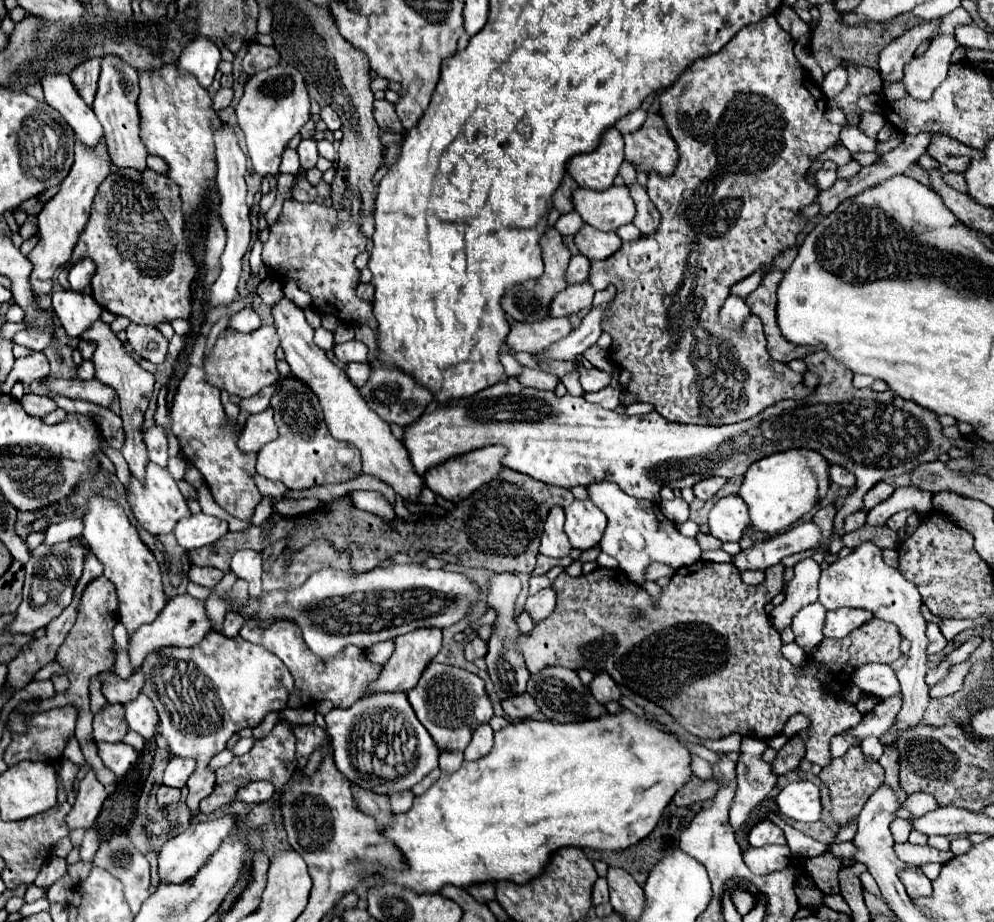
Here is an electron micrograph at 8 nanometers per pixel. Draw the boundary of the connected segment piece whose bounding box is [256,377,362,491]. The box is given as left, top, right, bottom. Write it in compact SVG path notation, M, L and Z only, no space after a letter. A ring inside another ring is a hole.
M280 377L278 379L280 389L276 389L270 407L274 411L274 421L278 425L278 437L270 443L266 443L258 451L258 463L256 471L272 481L282 481L290 489L308 489L312 485L326 485L326 483L344 483L348 479L354 479L362 473L362 459L360 451L354 445L346 445L342 441L336 441L326 427L326 421L322 417L320 401L300 381L298 377ZM342 451L350 451L350 461L346 461Z

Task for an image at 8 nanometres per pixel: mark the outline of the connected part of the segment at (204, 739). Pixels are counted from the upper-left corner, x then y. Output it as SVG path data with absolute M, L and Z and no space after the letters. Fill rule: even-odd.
M208 631L206 637L192 647L166 647L146 657L140 667L146 673L146 693L154 701L160 717L160 735L168 741L168 749L174 757L190 757L196 761L196 769L188 779L188 807L198 809L198 803L214 789L214 771L208 763L214 755L226 749L230 737L246 727L256 727L268 713L284 709L290 691L294 689L292 675L282 661L260 645L248 643L242 637L226 637L218 631Z

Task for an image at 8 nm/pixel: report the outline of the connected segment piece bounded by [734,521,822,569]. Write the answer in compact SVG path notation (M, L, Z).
M802 523L790 531L770 537L766 541L754 543L752 547L734 555L734 565L738 569L768 569L770 565L780 563L784 557L816 549L822 541L820 527L816 523Z

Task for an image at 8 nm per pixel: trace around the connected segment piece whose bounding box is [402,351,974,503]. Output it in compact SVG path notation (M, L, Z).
M824 351L824 373L820 375L820 381L818 381L818 387L814 389L814 393L810 393L808 397L798 399L798 401L790 401L790 399L788 399L788 401L774 403L772 407L768 407L768 409L762 411L760 415L756 415L756 417L752 417L752 419L746 419L746 421L742 421L742 423L734 423L734 425L724 425L724 427L722 427L722 425L720 425L720 427L710 425L710 427L708 427L708 425L682 425L682 423L670 423L670 421L666 421L662 415L658 415L656 411L650 413L650 415L644 415L644 417L622 417L622 415L618 415L618 413L614 413L614 411L606 411L606 409L602 409L600 405L588 403L582 395L580 395L580 397L574 397L574 395L556 397L554 391L532 389L532 387L522 385L516 377L508 377L508 379L504 379L504 381L492 385L490 389L484 389L482 393L476 393L476 395L472 395L472 397L468 397L468 399L462 399L462 401L454 401L454 403L450 403L450 405L440 405L438 401L432 401L432 403L426 407L426 411L422 413L422 417L420 417L416 423L404 427L404 441L402 441L402 443L404 443L406 451L410 453L410 461L412 461L414 471L416 471L418 475L424 475L428 469L432 469L432 467L436 467L436 465L442 465L444 461L448 461L448 459L452 459L452 457L458 457L458 455L470 453L470 451L474 451L474 449L482 449L482 447L488 447L488 445L500 443L500 445L508 447L508 455L502 459L504 465L510 467L510 469L514 469L514 471L526 473L526 475L530 475L530 477L534 477L534 479L538 479L538 481L544 481L544 483L550 483L550 485L560 485L560 487L574 487L574 485L590 485L590 483L596 483L596 481L610 481L610 483L616 483L624 493L628 493L628 495L632 495L632 497L650 499L650 501L658 501L658 503L660 503L660 489L666 487L666 485L668 485L670 489L684 489L684 487L694 487L698 481L702 481L702 479L706 479L706 477L714 477L714 475L722 475L722 477L732 479L732 477L736 477L736 475L744 475L744 473L748 471L748 467L750 467L754 461L764 459L764 457L774 455L774 453L780 453L780 451L788 451L788 449L812 449L812 451L818 451L822 457L826 457L826 461L830 461L830 465L838 463L838 465L842 465L842 467L848 467L848 471L852 471L852 473L856 475L856 481L858 481L858 493L860 493L858 497L862 499L864 493L866 493L870 487L874 487L878 481L882 481L882 479L896 477L896 475L902 475L902 473L910 473L912 469L916 469L916 467L922 465L922 463L936 461L942 453L948 453L950 447L962 447L964 443L974 445L974 443L972 443L970 439L966 439L966 437L952 439L952 443L950 443L950 439L944 437L944 433L942 433L942 425L940 425L940 421L938 421L938 415L932 413L932 411L928 411L928 409L924 409L924 407L920 407L920 405L916 405L914 401L906 401L906 399L902 399L900 395L896 395L896 393L892 393L892 391L876 393L876 391L872 391L872 389L854 389L854 385L852 385L852 373L850 373L844 365L836 363L836 361L834 361L826 351Z

